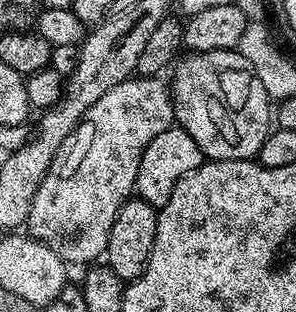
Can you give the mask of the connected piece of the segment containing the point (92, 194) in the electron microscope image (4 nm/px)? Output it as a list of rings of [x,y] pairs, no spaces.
[[[132,76],[117,84],[117,88],[109,88],[109,92],[105,92],[105,96],[97,100],[97,104],[83,113],[83,119],[75,126],[75,131],[61,144],[59,154],[47,170],[45,180],[41,180],[27,217],[26,229],[30,237],[44,242],[68,264],[91,264],[102,259],[107,252],[107,241],[114,218],[132,197],[137,168],[141,168],[141,156],[145,156],[149,140],[161,136],[161,132],[169,129],[174,122],[175,109],[171,103],[171,91],[162,77]]]

